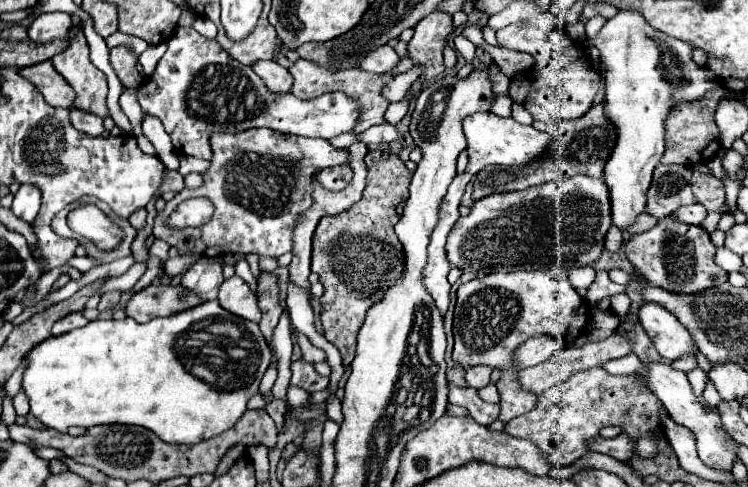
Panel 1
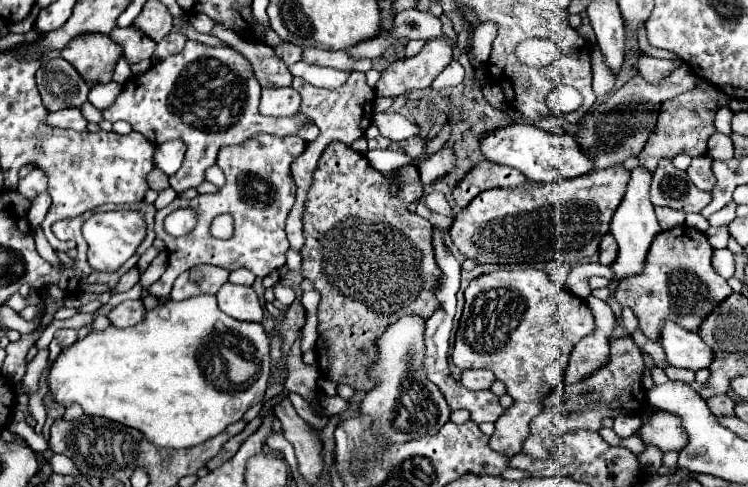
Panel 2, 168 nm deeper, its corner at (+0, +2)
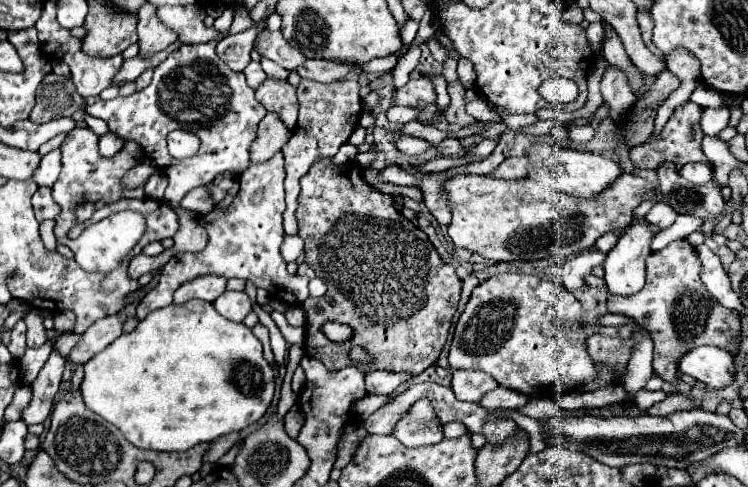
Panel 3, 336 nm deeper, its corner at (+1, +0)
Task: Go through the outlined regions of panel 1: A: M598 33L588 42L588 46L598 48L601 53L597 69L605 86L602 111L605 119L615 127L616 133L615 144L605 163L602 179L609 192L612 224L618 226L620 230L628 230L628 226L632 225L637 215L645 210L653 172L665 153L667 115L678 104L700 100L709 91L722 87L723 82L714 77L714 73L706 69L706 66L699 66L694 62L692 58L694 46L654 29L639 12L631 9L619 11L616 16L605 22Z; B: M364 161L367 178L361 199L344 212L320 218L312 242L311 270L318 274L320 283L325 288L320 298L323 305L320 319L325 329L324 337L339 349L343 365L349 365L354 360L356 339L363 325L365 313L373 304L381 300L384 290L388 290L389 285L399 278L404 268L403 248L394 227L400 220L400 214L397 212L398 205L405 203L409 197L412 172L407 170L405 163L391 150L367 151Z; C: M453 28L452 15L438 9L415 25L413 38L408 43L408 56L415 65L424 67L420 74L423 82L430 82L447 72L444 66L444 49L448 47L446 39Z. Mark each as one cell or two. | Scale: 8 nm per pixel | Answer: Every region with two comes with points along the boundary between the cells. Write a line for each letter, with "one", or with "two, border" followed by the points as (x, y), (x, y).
A: one
B: one
C: one

